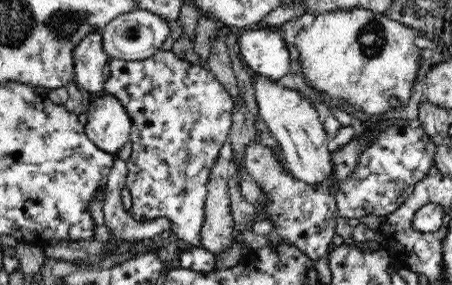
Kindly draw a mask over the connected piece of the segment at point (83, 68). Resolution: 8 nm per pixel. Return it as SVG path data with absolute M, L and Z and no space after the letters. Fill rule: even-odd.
M91 30L73 52L75 83L86 92L88 98L103 92L106 83L103 67L110 59L103 48L101 31Z

